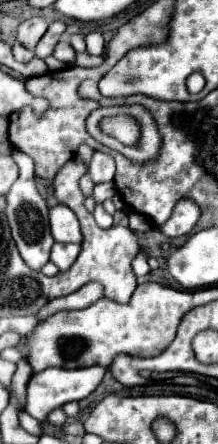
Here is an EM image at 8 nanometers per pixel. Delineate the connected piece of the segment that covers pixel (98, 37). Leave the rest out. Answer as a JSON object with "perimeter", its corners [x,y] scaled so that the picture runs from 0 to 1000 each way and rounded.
{"perimeter":[[[468,74],[394,79],[394,106],[404,106],[413,124],[468,124],[477,119],[477,83],[468,83]]]}

